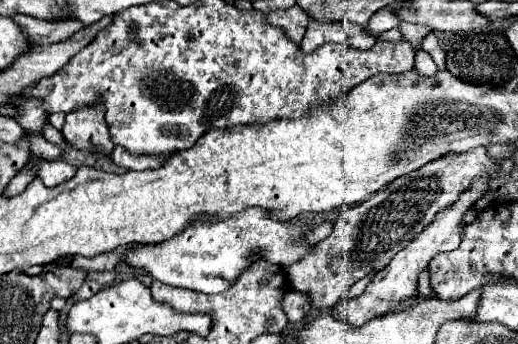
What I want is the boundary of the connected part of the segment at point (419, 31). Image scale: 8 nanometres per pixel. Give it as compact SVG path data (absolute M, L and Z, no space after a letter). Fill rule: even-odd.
M401 23L401 33L403 33L403 37L413 45L413 49L417 51L419 49L419 41L427 35L427 33L431 33L433 29L431 27L427 27L427 25L413 25L413 23Z

